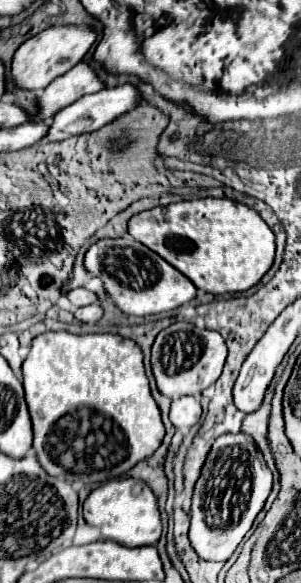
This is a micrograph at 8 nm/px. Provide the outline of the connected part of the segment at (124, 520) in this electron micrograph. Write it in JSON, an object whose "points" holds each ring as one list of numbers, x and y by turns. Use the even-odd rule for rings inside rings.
{"points":[[117,477,93,489,83,503,83,517,89,525,101,531,103,539,117,541,127,547,155,545,161,537,161,517,157,509,157,497,147,485,132,477],[133,488,141,488,139,494,134,494]]}

